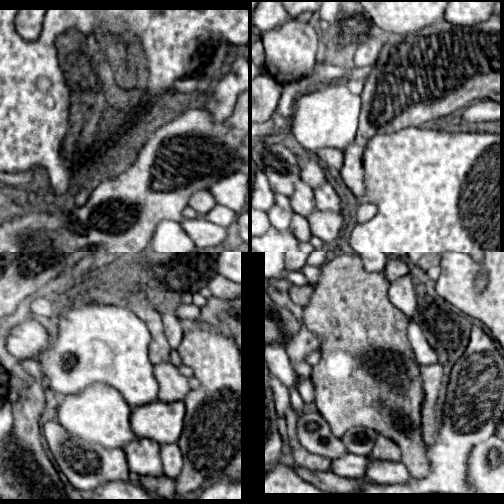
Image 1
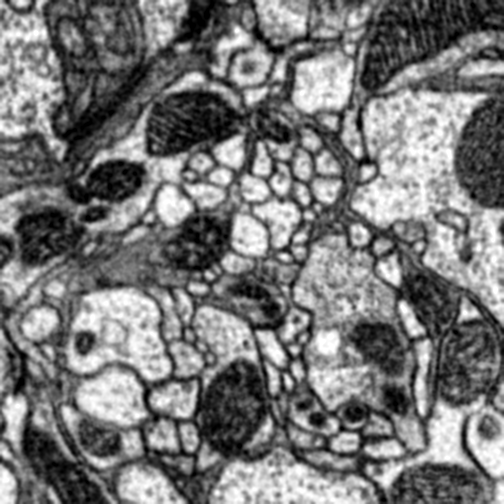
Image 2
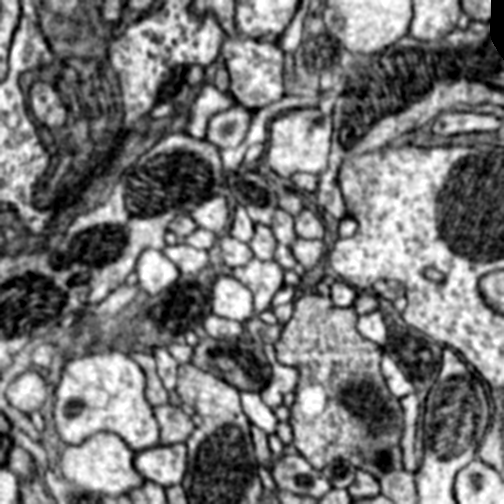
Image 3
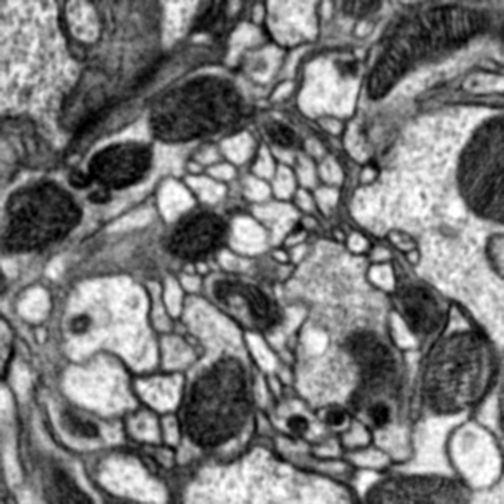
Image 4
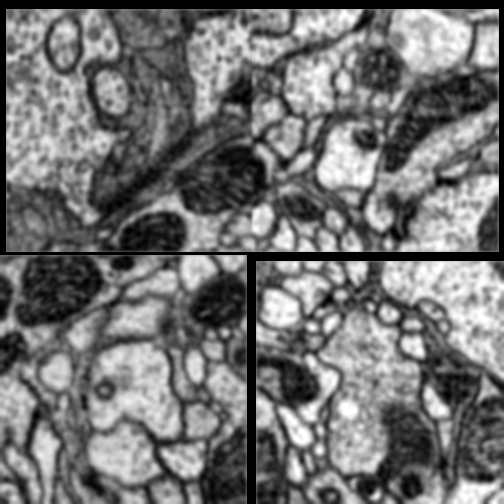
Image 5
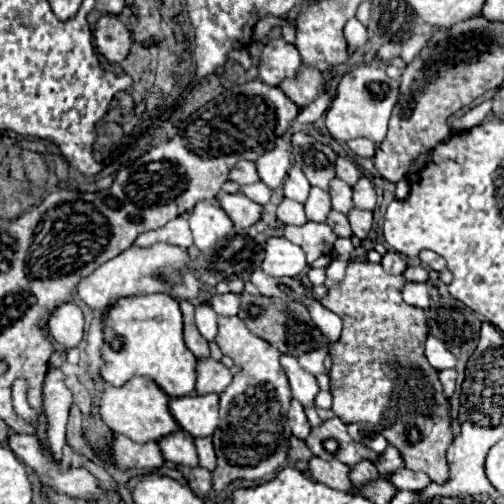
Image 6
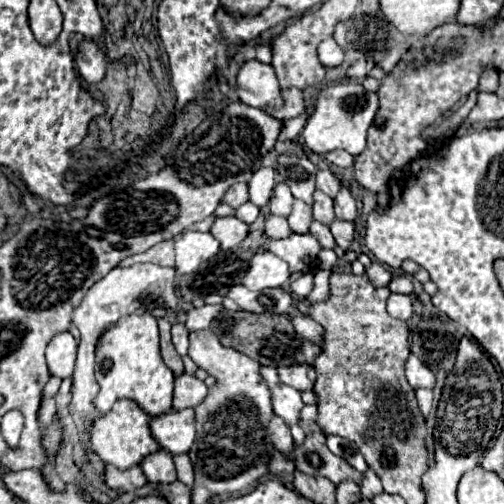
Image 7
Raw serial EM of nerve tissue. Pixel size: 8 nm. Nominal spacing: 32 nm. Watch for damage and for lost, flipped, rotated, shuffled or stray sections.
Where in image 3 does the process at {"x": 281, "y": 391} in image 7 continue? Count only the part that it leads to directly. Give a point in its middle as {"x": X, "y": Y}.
{"x": 257, "y": 412}

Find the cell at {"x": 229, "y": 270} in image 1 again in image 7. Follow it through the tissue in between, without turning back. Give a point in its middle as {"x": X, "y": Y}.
{"x": 265, "y": 272}

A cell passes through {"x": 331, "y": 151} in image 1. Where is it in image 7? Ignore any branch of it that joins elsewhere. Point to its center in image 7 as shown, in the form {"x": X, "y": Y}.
{"x": 342, "y": 159}

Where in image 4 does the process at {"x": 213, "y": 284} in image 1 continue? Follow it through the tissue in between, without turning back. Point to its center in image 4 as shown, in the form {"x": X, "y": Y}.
{"x": 230, "y": 262}

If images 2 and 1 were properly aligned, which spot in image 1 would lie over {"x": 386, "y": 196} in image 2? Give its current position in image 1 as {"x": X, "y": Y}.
{"x": 386, "y": 236}

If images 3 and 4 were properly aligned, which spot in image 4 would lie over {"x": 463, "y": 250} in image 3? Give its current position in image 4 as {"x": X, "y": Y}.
{"x": 480, "y": 210}

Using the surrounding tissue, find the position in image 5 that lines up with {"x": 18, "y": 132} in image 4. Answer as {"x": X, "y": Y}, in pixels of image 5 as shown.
{"x": 49, "y": 206}

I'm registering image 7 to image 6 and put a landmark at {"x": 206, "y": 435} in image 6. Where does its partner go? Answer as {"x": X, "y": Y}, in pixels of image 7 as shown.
{"x": 181, "y": 449}

